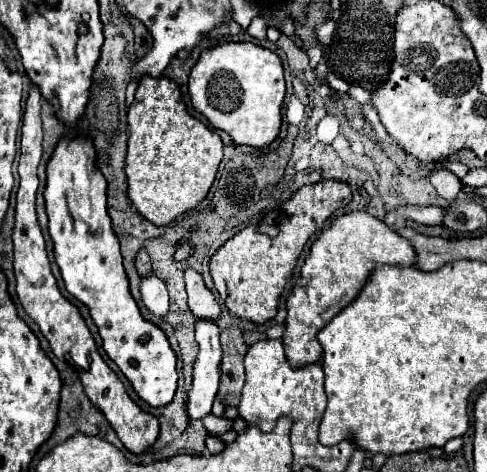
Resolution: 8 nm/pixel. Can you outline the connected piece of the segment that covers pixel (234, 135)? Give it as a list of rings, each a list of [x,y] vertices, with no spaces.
[[[224,42],[204,50],[188,80],[192,106],[208,118],[214,128],[224,130],[236,144],[268,148],[282,128],[282,106],[286,80],[280,56],[254,42]]]

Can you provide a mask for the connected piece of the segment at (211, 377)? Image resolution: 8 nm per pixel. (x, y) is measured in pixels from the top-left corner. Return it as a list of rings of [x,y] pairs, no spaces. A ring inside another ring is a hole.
[[[196,320],[196,342],[200,352],[194,362],[194,382],[188,398],[188,416],[192,420],[202,420],[212,412],[220,378],[220,332],[222,330],[212,320]]]

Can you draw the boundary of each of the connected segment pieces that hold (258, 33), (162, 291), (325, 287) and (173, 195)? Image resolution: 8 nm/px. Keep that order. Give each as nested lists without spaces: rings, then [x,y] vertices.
[[[260,6],[258,16],[256,16],[256,18],[252,20],[252,24],[248,26],[248,34],[254,36],[254,38],[258,38],[258,40],[266,38],[266,22],[264,22],[264,18],[262,18],[262,10],[264,10],[264,6]]]
[[[154,274],[150,278],[142,278],[140,294],[142,294],[146,308],[154,316],[166,318],[166,314],[168,314],[168,292],[166,292],[166,286],[160,278],[156,278]]]
[[[350,212],[338,216],[332,226],[318,236],[310,248],[310,256],[302,264],[300,280],[288,296],[288,318],[282,340],[286,358],[292,366],[306,366],[322,358],[322,346],[316,334],[340,310],[354,302],[356,296],[360,296],[362,286],[366,286],[368,276],[378,264],[414,266],[416,250],[412,250],[412,244],[406,238],[400,238],[398,232],[368,212]]]
[[[142,76],[128,110],[128,130],[126,178],[134,208],[156,226],[166,226],[176,216],[194,210],[216,178],[224,144],[218,134],[188,114],[178,84],[164,76]]]

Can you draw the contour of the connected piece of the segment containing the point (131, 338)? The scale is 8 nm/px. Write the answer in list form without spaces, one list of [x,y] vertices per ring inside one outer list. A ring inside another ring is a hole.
[[[74,138],[74,140],[60,140],[50,162],[48,162],[48,182],[44,190],[46,198],[46,214],[50,220],[50,238],[54,242],[54,258],[62,272],[66,290],[80,300],[84,306],[88,306],[90,316],[94,324],[98,326],[98,332],[104,342],[106,354],[116,362],[116,366],[122,370],[122,374],[130,380],[136,394],[148,402],[150,406],[166,406],[172,402],[174,392],[178,388],[178,372],[176,372],[176,354],[172,352],[166,334],[154,326],[152,322],[146,322],[140,314],[140,308],[136,300],[130,294],[130,284],[126,278],[126,272],[122,268],[120,258],[120,244],[112,230],[112,222],[106,212],[106,182],[102,174],[94,166],[94,146],[90,140]]]

